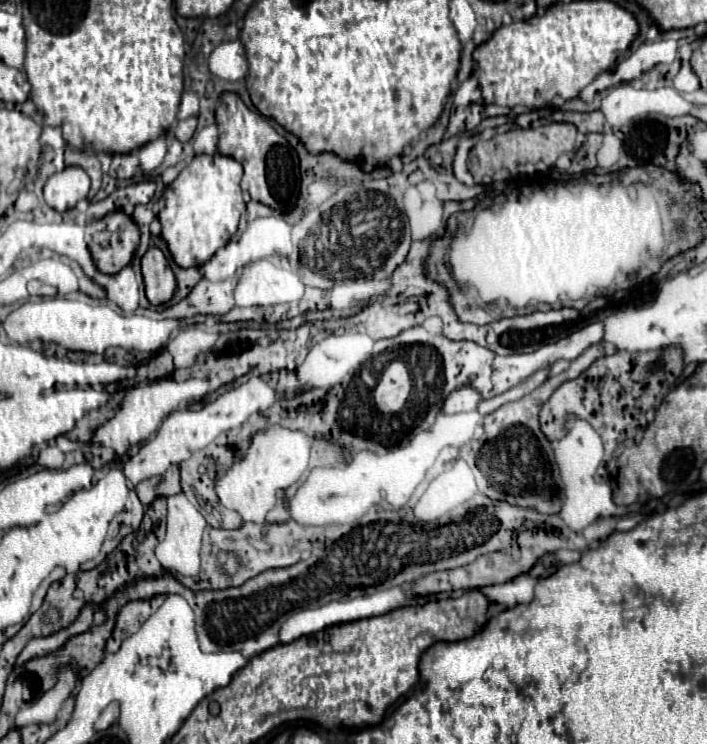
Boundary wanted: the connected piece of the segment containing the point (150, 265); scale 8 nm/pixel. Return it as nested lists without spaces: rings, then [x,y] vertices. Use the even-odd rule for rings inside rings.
[[[149,247],[141,259],[145,291],[151,305],[167,303],[175,291],[175,275],[159,247]]]

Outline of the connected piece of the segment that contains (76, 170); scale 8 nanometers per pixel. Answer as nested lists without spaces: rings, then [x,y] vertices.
[[[69,165],[47,179],[43,187],[43,197],[47,205],[51,205],[53,209],[67,211],[75,207],[77,201],[87,197],[89,185],[91,185],[91,179],[87,177],[87,173],[77,165]]]

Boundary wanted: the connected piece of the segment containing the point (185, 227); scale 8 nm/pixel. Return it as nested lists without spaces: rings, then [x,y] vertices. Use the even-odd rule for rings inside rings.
[[[219,153],[197,155],[169,185],[169,191],[163,193],[157,217],[163,227],[161,235],[179,267],[203,265],[236,233],[241,211],[245,209],[239,187],[241,175],[243,167],[233,157]]]

